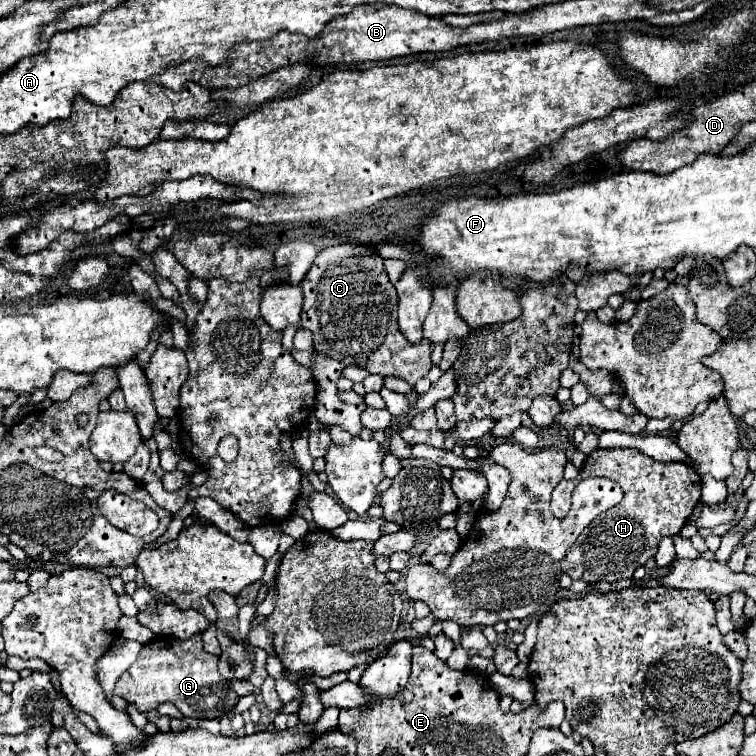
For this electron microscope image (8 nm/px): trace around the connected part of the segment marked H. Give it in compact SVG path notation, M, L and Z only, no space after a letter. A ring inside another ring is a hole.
M612 448L612 450L594 450L588 454L578 478L562 480L551 496L551 510L557 518L565 517L571 505L571 496L576 484L590 476L604 476L620 484L624 490L624 498L618 506L600 514L570 546L562 570L572 580L584 580L588 584L596 584L618 566L618 580L632 578L634 570L644 566L650 558L654 558L658 550L658 542L662 536L674 536L688 522L694 508L700 502L700 486L702 480L690 464L682 462L656 462L654 458L628 448Z

